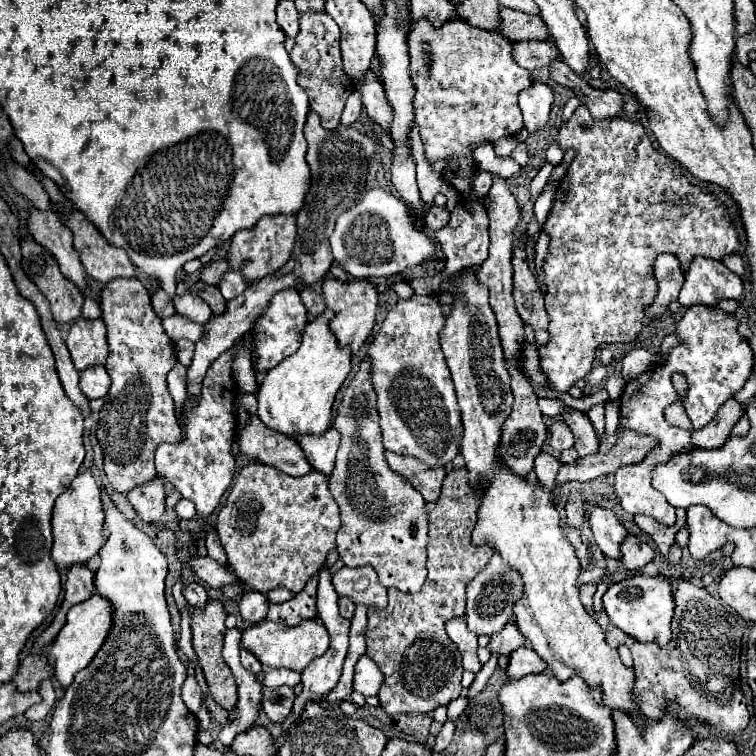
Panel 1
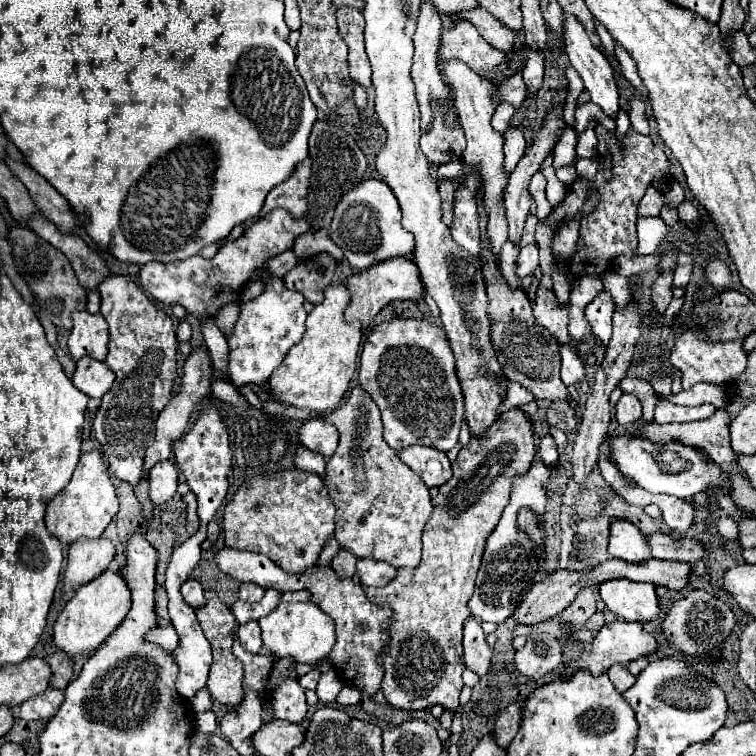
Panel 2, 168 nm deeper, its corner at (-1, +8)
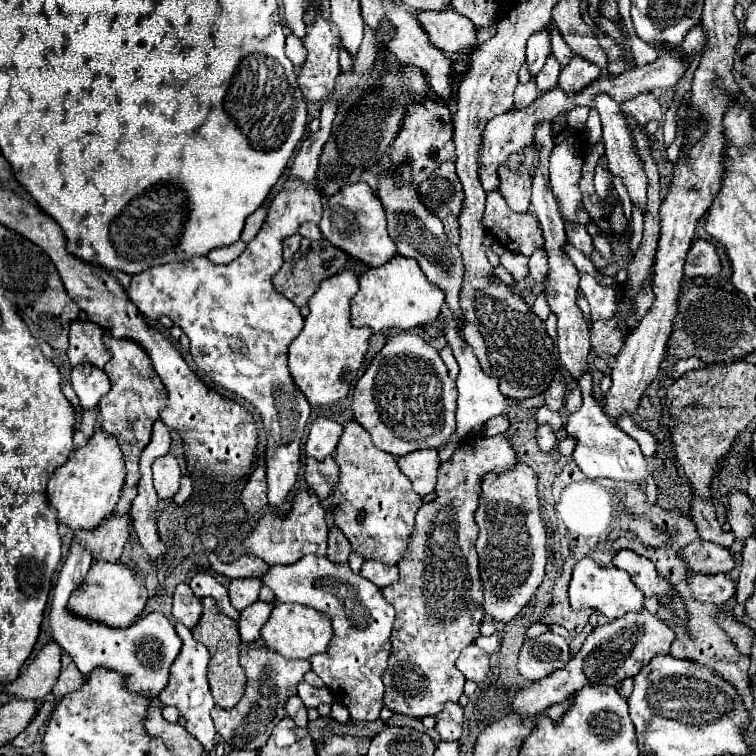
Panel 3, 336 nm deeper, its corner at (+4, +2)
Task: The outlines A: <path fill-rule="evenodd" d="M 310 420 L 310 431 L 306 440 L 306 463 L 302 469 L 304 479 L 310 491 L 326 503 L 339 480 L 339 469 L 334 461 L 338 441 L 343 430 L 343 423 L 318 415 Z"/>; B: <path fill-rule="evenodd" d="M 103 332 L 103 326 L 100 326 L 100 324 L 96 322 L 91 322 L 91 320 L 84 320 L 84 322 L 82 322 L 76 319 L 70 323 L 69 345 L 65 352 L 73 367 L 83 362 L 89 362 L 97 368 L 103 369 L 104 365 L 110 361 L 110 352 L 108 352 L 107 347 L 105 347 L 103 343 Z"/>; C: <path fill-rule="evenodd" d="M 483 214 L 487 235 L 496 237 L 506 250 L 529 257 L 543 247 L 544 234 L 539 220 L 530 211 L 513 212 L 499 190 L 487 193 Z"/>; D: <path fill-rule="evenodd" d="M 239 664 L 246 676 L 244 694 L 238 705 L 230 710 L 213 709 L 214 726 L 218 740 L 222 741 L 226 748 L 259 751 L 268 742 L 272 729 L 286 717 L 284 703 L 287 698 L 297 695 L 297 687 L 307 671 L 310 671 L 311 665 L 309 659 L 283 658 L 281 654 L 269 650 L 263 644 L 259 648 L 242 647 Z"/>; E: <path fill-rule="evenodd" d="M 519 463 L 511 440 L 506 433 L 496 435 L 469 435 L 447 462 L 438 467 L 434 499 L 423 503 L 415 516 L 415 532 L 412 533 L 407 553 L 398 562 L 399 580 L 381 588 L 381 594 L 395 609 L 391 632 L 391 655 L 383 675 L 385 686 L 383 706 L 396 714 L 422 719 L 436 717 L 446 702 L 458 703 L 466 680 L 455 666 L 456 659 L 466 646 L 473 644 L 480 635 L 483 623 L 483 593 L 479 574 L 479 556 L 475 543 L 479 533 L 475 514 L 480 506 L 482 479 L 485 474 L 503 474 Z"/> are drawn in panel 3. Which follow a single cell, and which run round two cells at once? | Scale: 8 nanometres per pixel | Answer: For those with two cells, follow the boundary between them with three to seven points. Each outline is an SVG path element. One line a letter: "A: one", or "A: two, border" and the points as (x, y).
A: two, border (332, 455), (327, 455), (323, 459), (311, 456), (306, 458)
B: one
C: one
D: one
E: one

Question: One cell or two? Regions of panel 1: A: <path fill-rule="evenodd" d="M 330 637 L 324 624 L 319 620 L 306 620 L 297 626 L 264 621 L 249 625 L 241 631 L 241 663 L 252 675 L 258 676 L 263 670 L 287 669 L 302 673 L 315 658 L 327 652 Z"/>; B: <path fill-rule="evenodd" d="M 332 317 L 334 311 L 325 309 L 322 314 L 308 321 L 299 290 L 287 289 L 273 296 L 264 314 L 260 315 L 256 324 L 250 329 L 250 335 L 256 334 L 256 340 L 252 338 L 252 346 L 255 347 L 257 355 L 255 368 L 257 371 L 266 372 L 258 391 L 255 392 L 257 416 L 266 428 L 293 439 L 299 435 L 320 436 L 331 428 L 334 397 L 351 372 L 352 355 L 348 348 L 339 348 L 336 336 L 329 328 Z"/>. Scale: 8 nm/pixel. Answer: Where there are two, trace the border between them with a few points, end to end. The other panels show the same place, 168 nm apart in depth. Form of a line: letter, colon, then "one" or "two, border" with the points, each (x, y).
A: two, border (241, 649), (246, 649), (264, 669)
B: two, border (307, 320), (297, 348), (265, 371)

